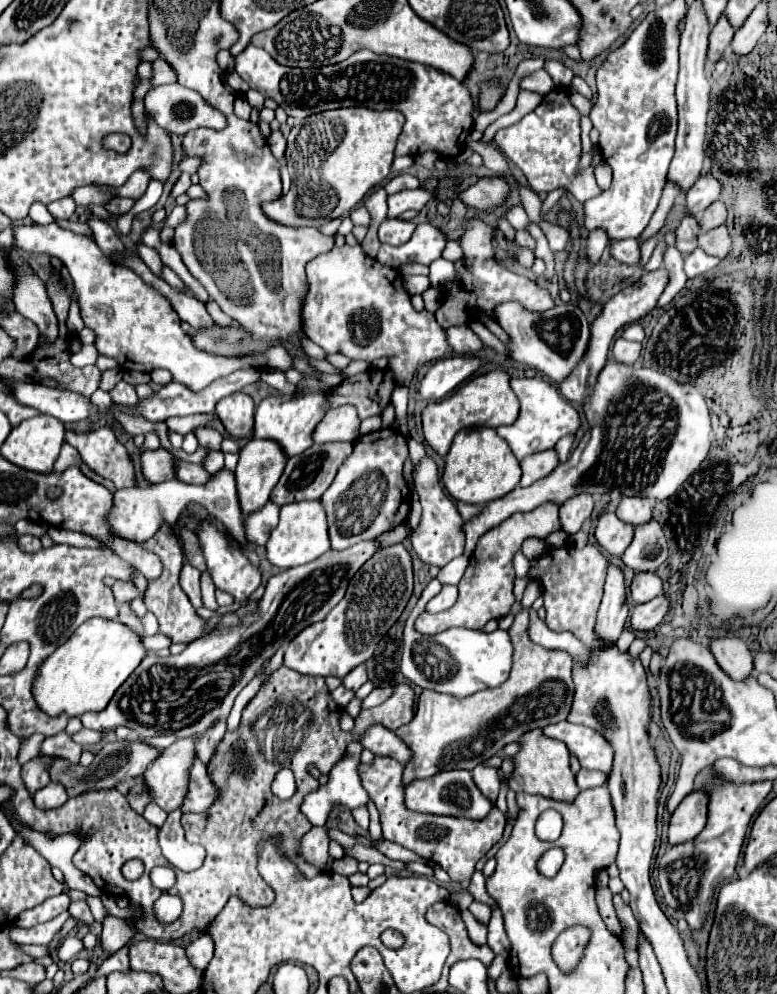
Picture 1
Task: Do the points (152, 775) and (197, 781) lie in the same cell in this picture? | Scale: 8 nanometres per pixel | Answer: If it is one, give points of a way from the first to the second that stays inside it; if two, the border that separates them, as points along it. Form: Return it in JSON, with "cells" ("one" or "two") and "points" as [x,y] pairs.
{"cells":"two","points":[[179,809],[182,806],[183,798],[186,796],[187,793],[187,768],[189,768],[189,764],[191,764],[191,760],[195,757],[196,754]]}

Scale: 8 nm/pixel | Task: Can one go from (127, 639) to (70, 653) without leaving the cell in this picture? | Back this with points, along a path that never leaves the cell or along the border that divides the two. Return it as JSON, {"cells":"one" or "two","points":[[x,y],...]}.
{"cells":"one","points":[[98,643]]}

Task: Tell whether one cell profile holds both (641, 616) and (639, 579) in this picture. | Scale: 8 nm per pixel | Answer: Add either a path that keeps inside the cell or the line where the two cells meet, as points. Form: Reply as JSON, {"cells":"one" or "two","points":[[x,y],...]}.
{"cells":"two","points":[[637,604],[647,603],[648,601],[654,599],[654,597],[658,597],[658,595],[663,595],[664,593]]}

